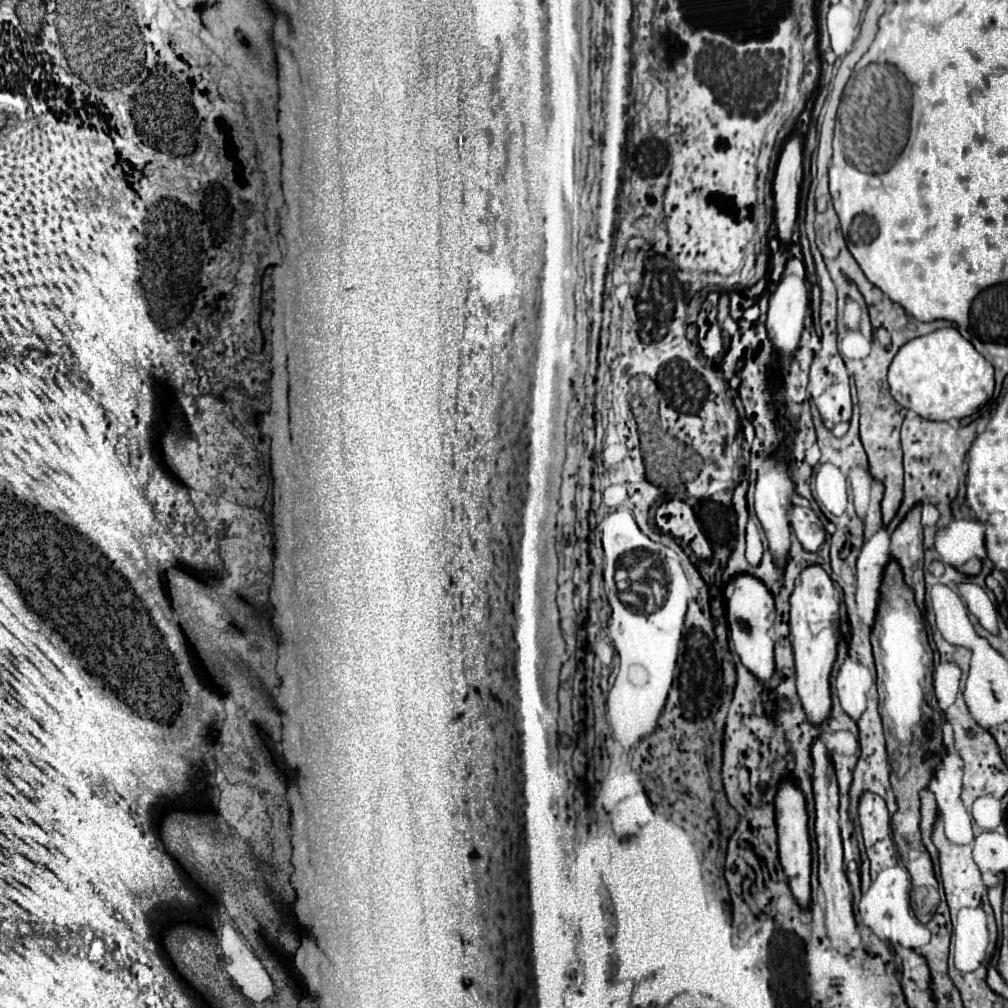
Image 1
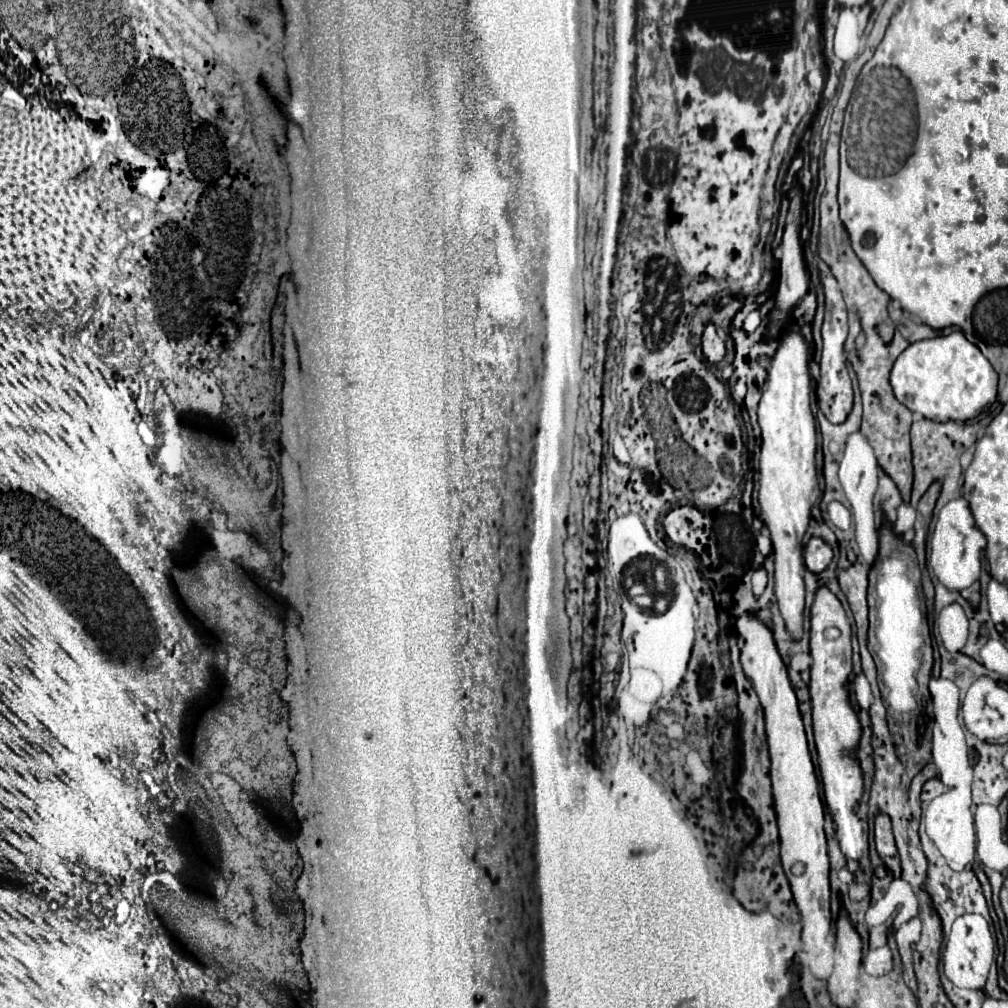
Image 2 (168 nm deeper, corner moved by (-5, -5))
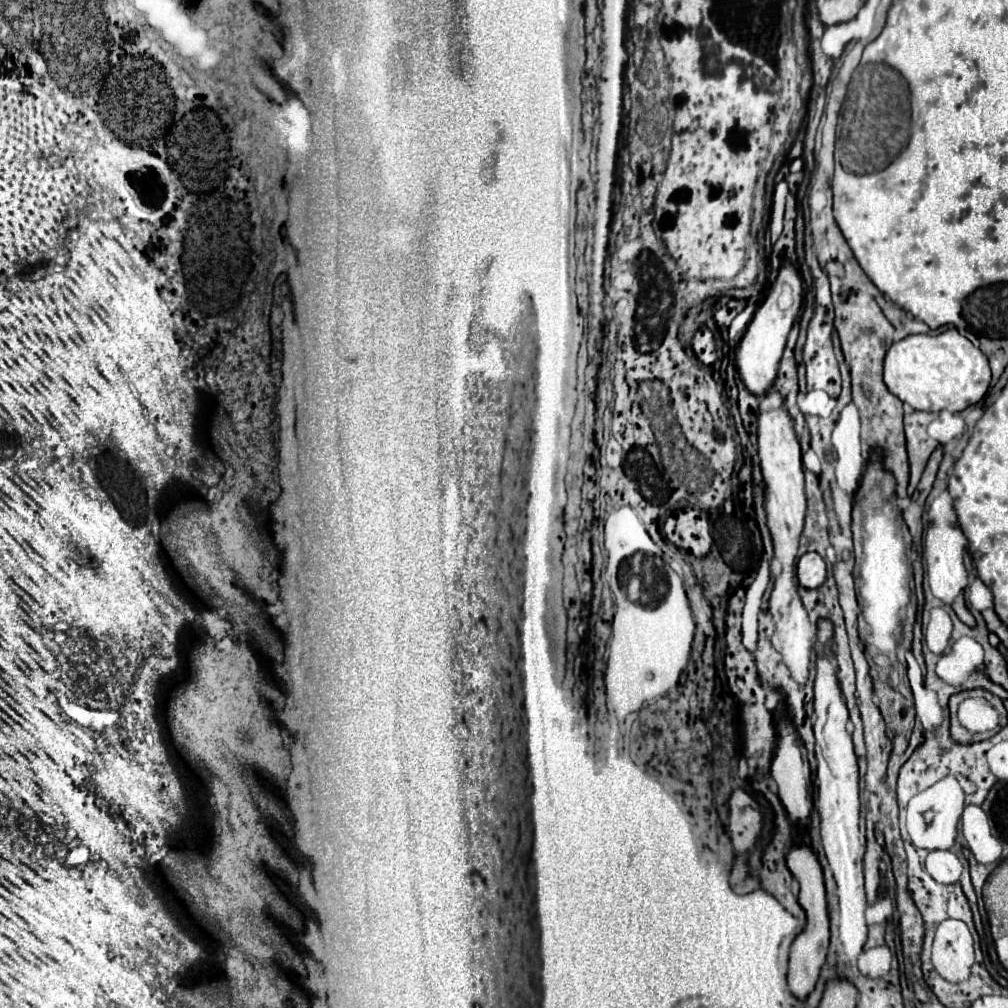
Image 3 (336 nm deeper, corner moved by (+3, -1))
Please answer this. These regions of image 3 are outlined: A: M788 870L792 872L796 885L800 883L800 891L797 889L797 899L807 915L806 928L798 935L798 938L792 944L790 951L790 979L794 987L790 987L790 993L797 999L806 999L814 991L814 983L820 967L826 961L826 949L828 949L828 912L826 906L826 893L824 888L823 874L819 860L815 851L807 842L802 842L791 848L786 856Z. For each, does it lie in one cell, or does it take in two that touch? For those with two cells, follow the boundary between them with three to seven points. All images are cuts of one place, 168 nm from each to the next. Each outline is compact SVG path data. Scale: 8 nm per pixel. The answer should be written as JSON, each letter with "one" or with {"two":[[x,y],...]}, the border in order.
{"A":"one"}

